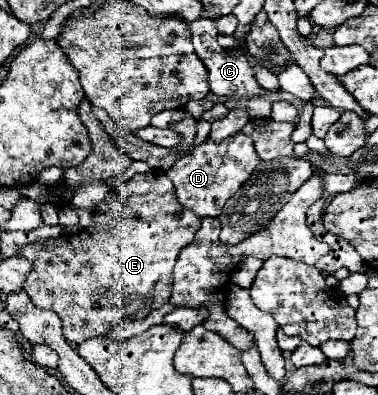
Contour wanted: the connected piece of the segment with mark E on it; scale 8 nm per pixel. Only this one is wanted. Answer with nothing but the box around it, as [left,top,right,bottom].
[20,169,200,345]

